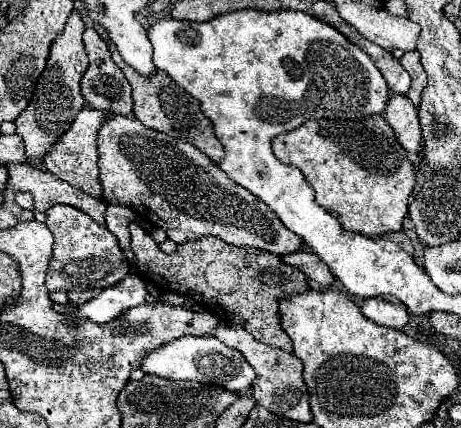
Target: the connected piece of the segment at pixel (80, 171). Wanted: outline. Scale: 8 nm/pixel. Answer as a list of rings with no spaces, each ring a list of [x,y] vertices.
[[[84,107],[74,117],[70,129],[52,145],[52,149],[42,159],[44,167],[50,173],[54,173],[58,179],[70,183],[72,187],[86,191],[92,197],[100,197],[100,193],[102,193],[100,183],[98,183],[98,165],[96,165],[96,161],[98,161],[96,135],[98,135],[98,129],[100,129],[104,117],[106,117],[106,113],[102,113],[98,109],[92,109],[92,107]]]

